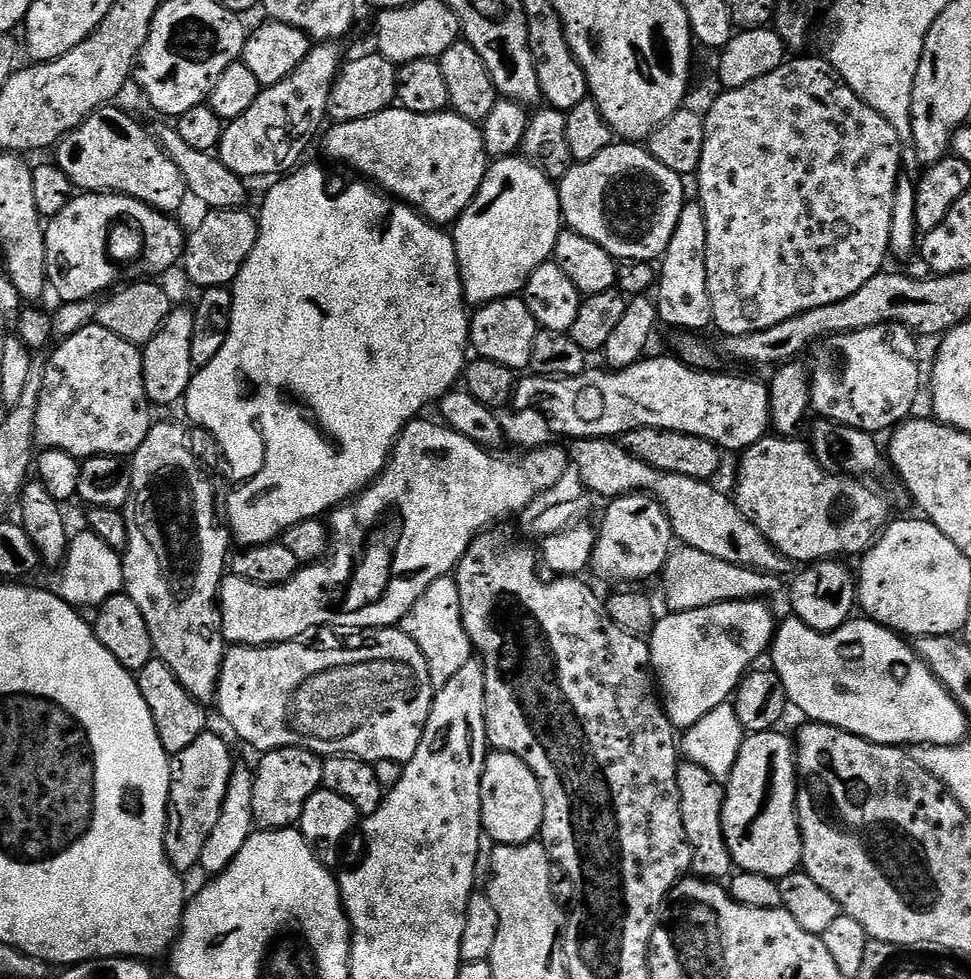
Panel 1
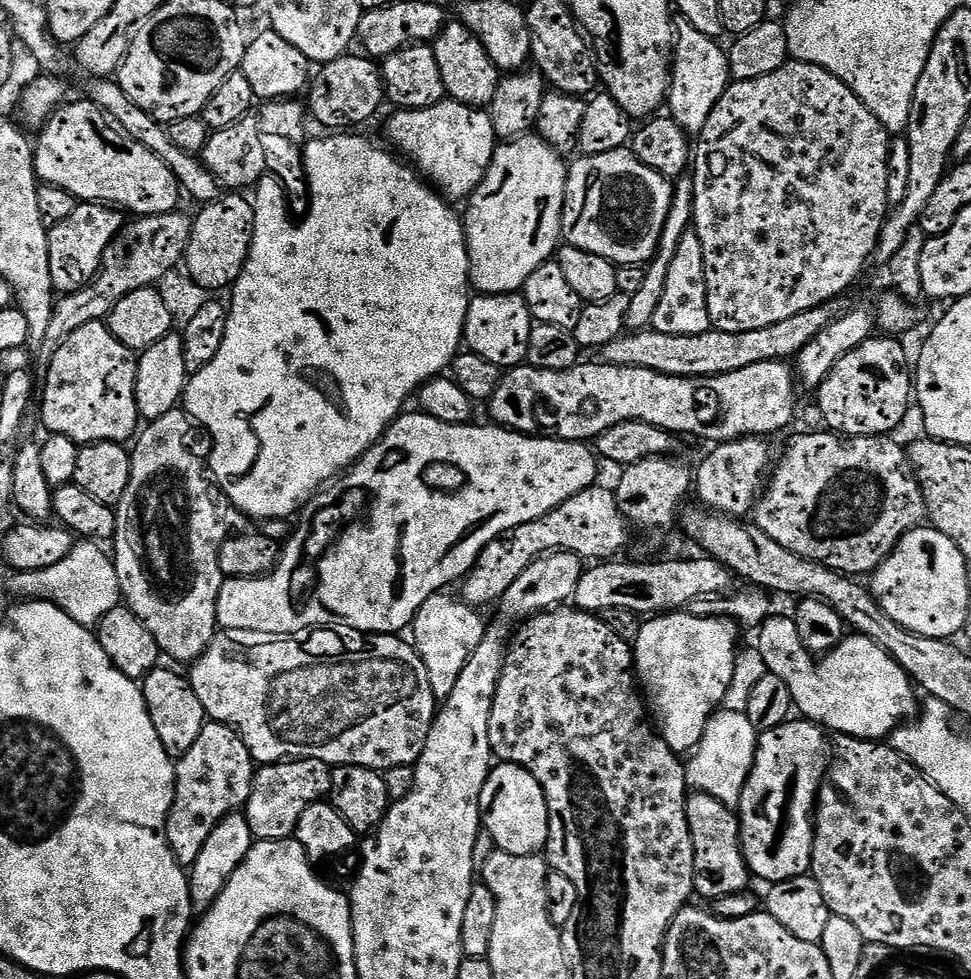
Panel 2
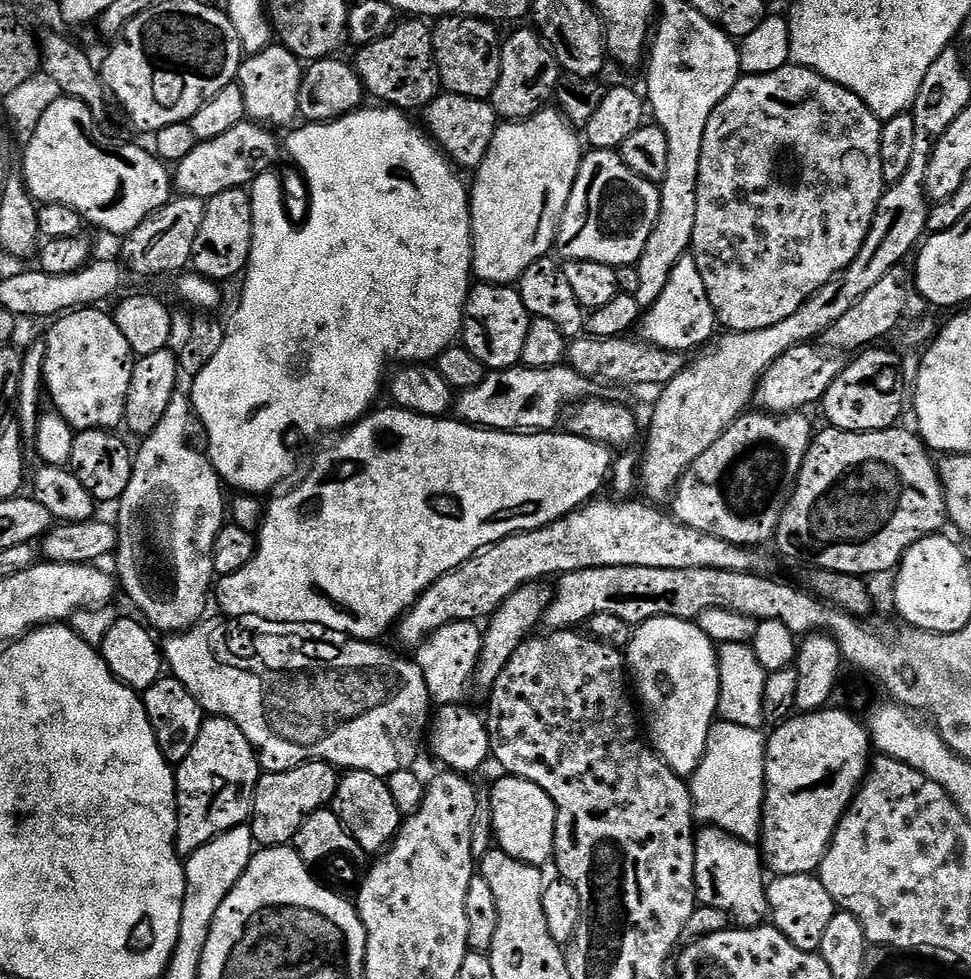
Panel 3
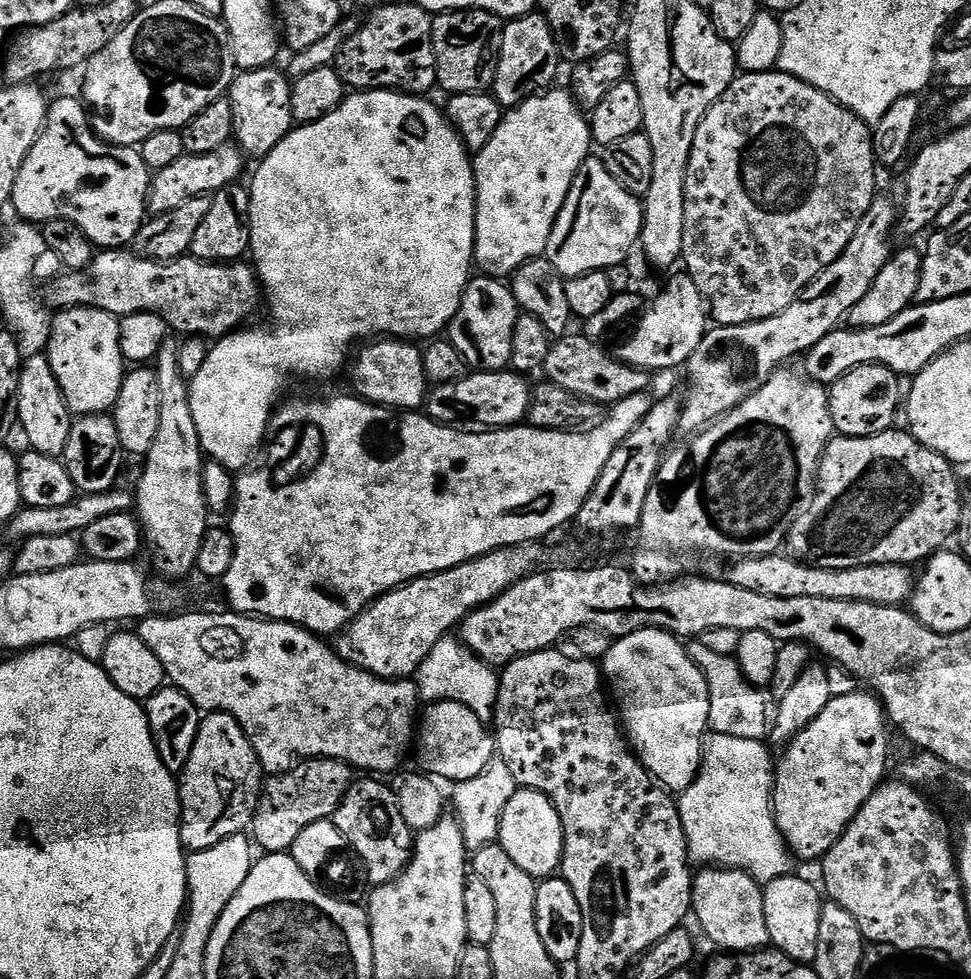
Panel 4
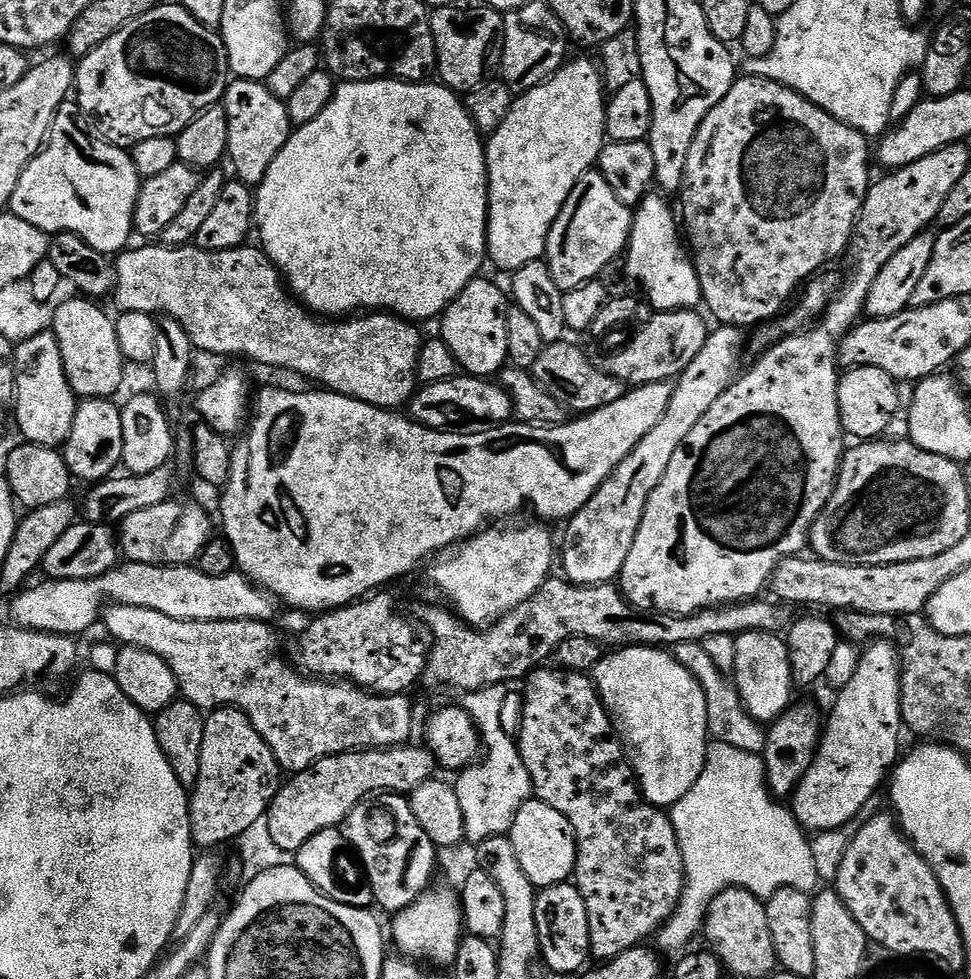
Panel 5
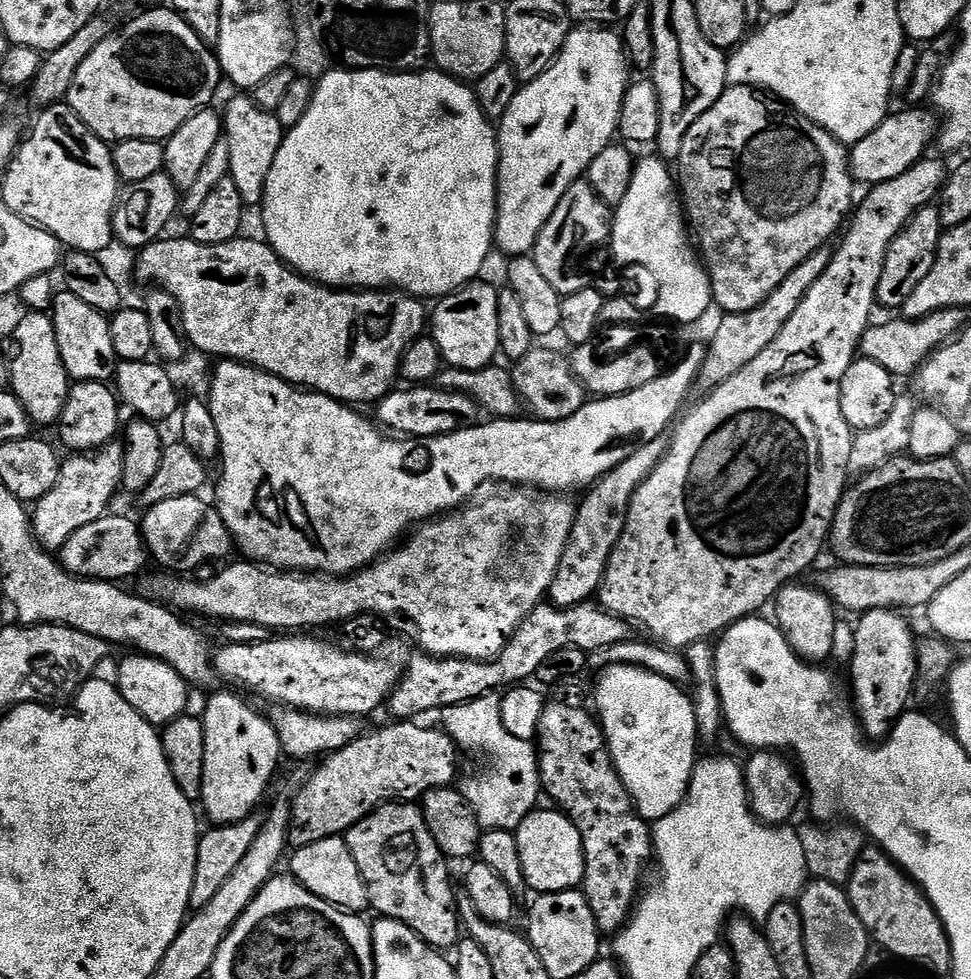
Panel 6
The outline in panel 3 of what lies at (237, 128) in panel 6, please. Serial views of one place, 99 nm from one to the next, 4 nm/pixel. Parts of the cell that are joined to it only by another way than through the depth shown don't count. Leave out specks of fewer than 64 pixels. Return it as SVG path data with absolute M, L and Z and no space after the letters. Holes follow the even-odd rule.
M273 42L258 54L248 56L240 65L238 83L246 97L246 117L249 121L273 129L287 129L295 125L300 116L298 94L302 86L305 65L290 49L280 42ZM293 123L293 124L292 124ZM273 124L273 125L272 125ZM287 124L292 124L288 125Z

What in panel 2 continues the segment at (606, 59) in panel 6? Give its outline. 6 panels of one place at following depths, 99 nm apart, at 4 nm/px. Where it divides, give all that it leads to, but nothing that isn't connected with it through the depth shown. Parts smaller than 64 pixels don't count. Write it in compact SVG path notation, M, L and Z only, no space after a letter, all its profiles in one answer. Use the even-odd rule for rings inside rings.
M535 134L519 136L516 140L501 143L499 147L497 147L496 153L492 156L490 166L482 178L482 182L466 201L466 207L468 207L468 209L462 212L464 237L468 243L468 278L471 287L475 289L477 293L485 296L489 296L490 294L506 294L507 292L519 293L524 287L526 278L530 278L530 274L534 274L534 270L538 270L538 266L542 266L548 260L553 259L554 253L557 251L558 245L562 240L560 234L560 219L564 213L564 191L567 185L568 168L566 167L565 157L559 156L556 151L553 150L547 142L540 139L539 136Z

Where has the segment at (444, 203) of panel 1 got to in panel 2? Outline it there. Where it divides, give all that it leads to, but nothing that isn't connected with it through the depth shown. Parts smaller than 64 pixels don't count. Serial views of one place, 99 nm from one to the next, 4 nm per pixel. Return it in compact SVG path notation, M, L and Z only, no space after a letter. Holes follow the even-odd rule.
M445 98L429 108L418 110L396 110L389 118L384 132L388 135L387 143L395 148L407 163L411 164L421 177L431 187L435 188L445 200L449 202L467 201L468 197L476 191L476 187L482 182L486 170L490 166L492 156L496 153L498 141L494 134L494 126L490 122L487 111L482 108L471 108L465 104L459 104L456 100Z

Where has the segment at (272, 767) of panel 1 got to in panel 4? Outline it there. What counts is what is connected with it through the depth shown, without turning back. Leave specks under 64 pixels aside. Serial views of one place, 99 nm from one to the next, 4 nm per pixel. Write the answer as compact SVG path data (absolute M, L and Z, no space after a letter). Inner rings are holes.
M323 758L303 761L280 776L268 776L263 781L260 801L256 803L250 825L250 836L255 847L264 854L291 853L294 838L298 838L306 826L331 820L352 783L354 769L351 764Z

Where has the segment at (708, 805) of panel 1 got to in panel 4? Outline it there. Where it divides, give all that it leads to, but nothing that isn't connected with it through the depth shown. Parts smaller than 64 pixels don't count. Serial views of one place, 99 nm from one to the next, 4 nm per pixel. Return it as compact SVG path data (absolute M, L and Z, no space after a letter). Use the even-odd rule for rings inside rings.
M708 866L695 873L692 882L692 911L710 943L724 954L759 952L769 947L766 913L762 910L764 890L760 881L741 868Z

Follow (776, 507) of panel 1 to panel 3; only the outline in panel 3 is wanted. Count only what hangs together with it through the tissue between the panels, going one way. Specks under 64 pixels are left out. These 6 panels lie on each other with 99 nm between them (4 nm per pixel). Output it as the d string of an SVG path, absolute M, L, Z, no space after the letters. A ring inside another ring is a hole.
M828 426L825 427L825 432L817 431L813 435L812 444L808 448L808 453L796 479L796 486L792 490L792 497L788 500L782 518L776 527L774 544L780 547L782 555L789 556L792 560L801 560L804 564L813 564L811 567L821 572L837 572L847 576L869 578L868 576L876 576L879 572L889 571L888 573L891 573L899 565L900 560L906 554L906 550L910 550L922 538L937 535L943 529L940 527L946 524L948 511L946 510L944 488L940 484L937 465L934 460L932 464L931 458L933 459L933 457L926 451L926 445L919 435L915 431L909 430L907 432L906 429L900 427L893 426L877 432L847 432L841 428Z

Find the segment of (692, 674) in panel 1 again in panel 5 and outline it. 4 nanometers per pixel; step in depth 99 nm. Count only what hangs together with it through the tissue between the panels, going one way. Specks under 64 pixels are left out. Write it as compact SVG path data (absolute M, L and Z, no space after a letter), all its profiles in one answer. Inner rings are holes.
M660 646L621 648L605 654L590 675L596 685L596 693L612 719L615 735L624 745L624 754L640 785L640 792L655 808L671 810L679 800L686 798L686 794L690 794L706 766L710 737L706 694L702 694L702 686L698 686L694 676Z

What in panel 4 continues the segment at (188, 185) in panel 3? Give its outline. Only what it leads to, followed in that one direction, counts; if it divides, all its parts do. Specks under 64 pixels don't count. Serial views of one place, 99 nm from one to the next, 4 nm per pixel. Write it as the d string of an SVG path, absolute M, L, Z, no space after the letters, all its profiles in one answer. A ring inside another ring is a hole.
M235 143L218 146L218 150L210 150L210 154L197 156L186 154L178 158L178 162L166 166L166 170L151 177L148 189L148 212L152 216L161 216L163 212L178 210L178 206L182 206L182 202L190 202L190 198L211 196L212 193L237 183L244 172L244 163L246 157Z

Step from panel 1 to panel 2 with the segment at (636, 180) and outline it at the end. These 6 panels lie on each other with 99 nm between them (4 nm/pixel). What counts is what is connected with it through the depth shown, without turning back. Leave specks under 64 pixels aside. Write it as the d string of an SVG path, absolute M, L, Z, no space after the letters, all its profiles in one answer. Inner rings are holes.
M631 147L610 150L610 154L573 159L568 168L564 213L560 219L563 243L578 246L578 250L590 250L590 254L598 254L617 266L647 265L660 245L662 230L670 214L673 187L673 181L658 174L658 170L650 170L650 166L646 166L632 153Z

